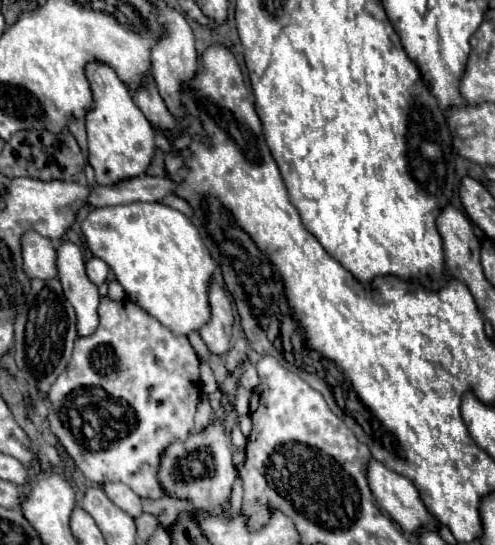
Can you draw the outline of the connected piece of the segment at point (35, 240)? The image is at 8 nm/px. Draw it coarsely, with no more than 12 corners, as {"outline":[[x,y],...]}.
{"outline":[[49,238],[21,240],[29,278],[57,278],[57,252]]}

